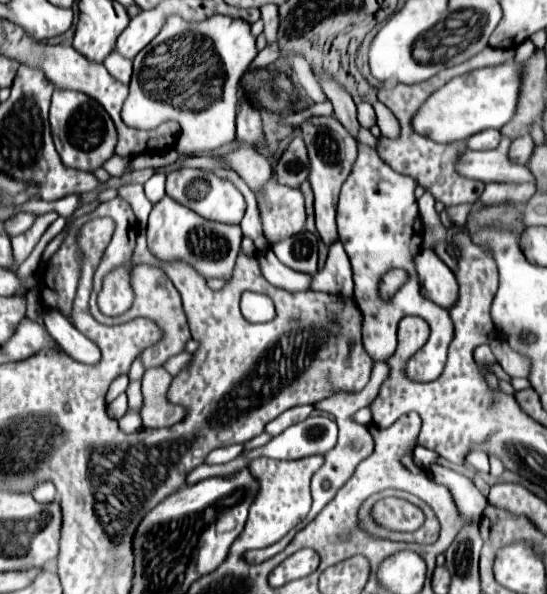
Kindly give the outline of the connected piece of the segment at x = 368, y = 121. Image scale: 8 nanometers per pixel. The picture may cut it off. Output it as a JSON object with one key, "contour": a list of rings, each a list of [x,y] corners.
{"contour":[[[367,102],[359,104],[357,106],[357,118],[359,118],[359,124],[363,128],[371,128],[375,124],[375,110],[373,110],[373,106],[367,104]]]}

